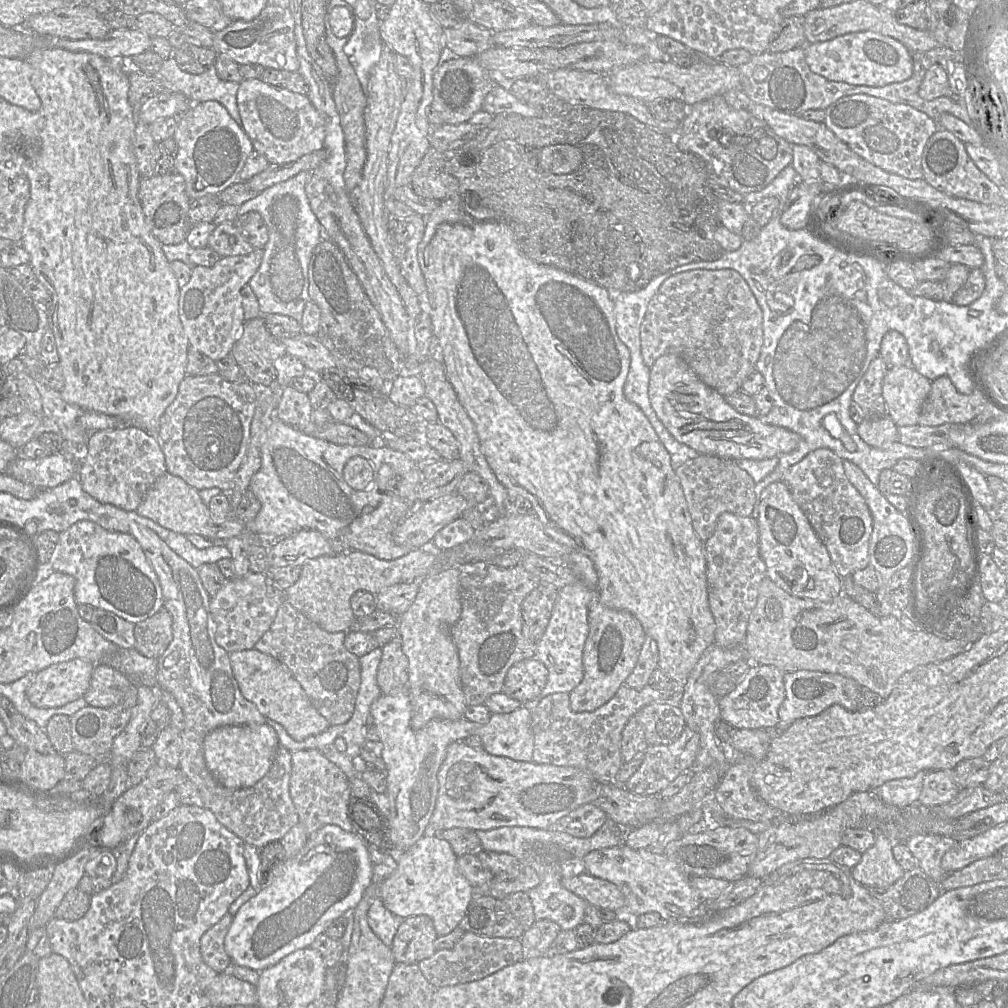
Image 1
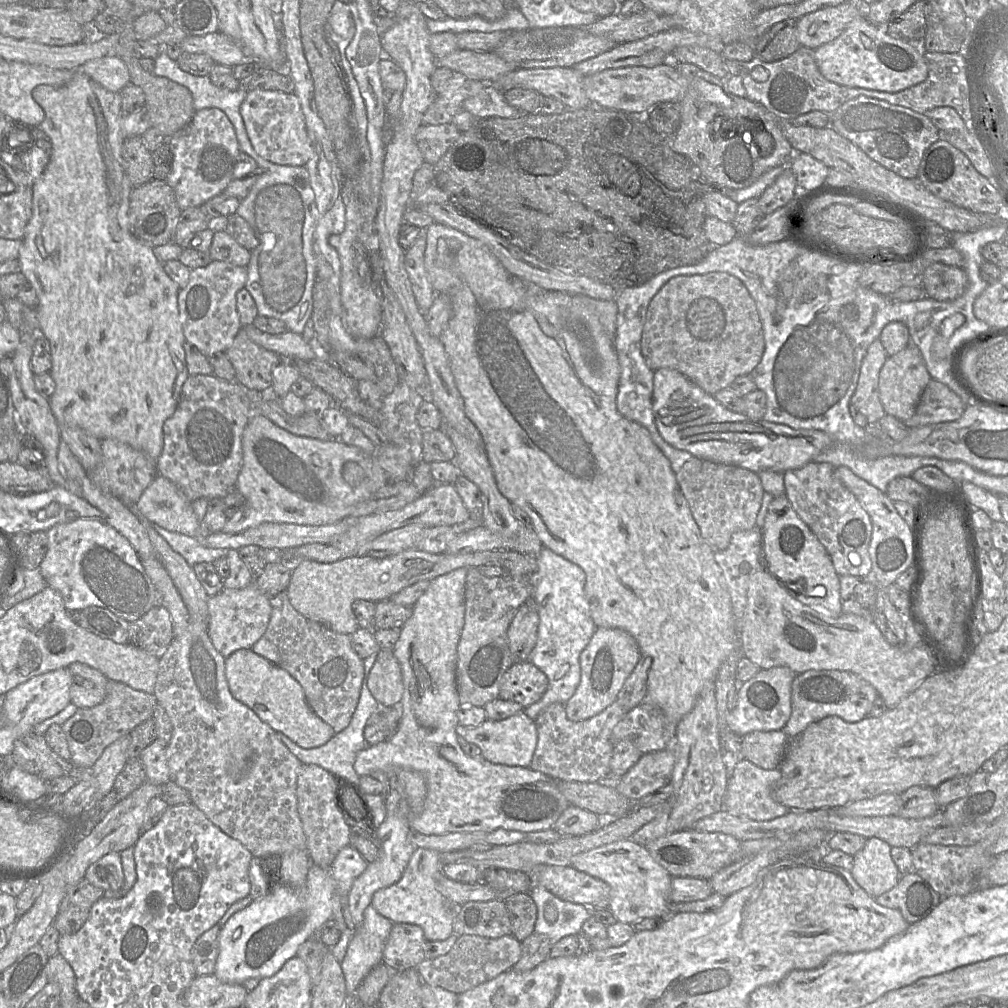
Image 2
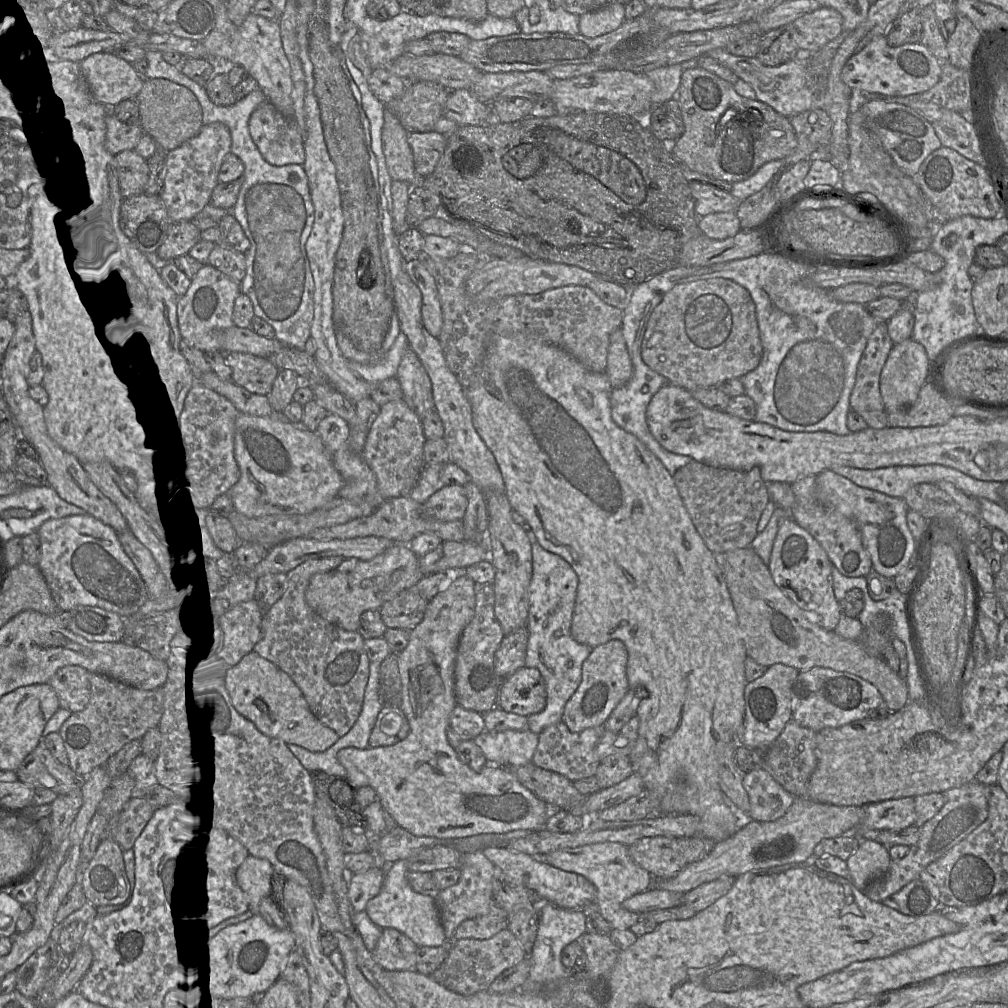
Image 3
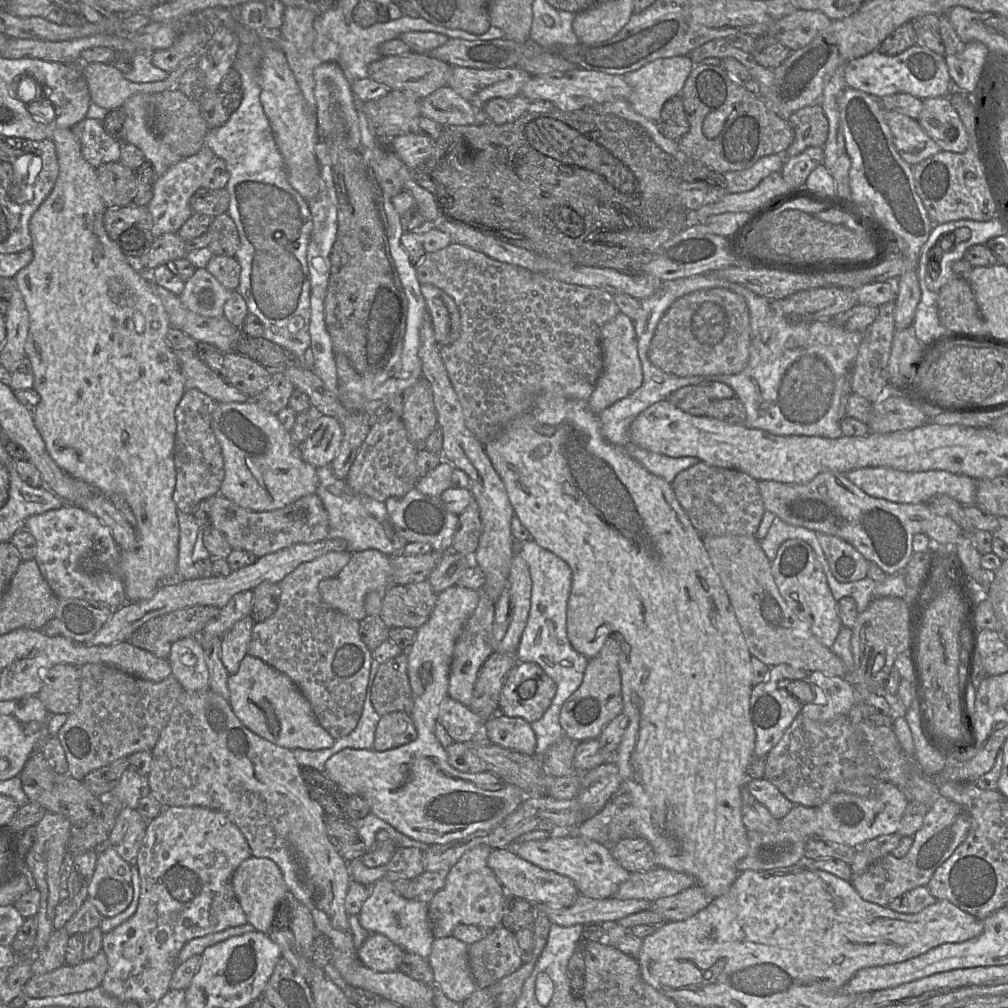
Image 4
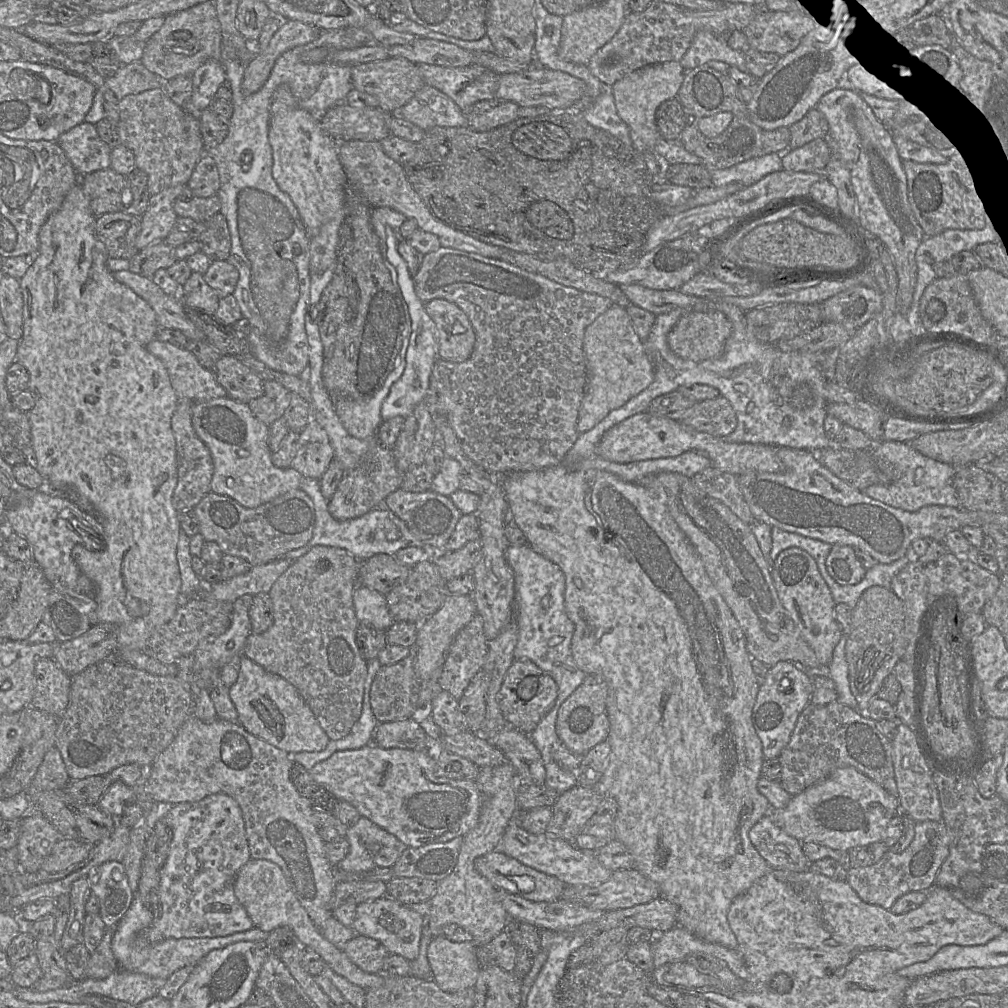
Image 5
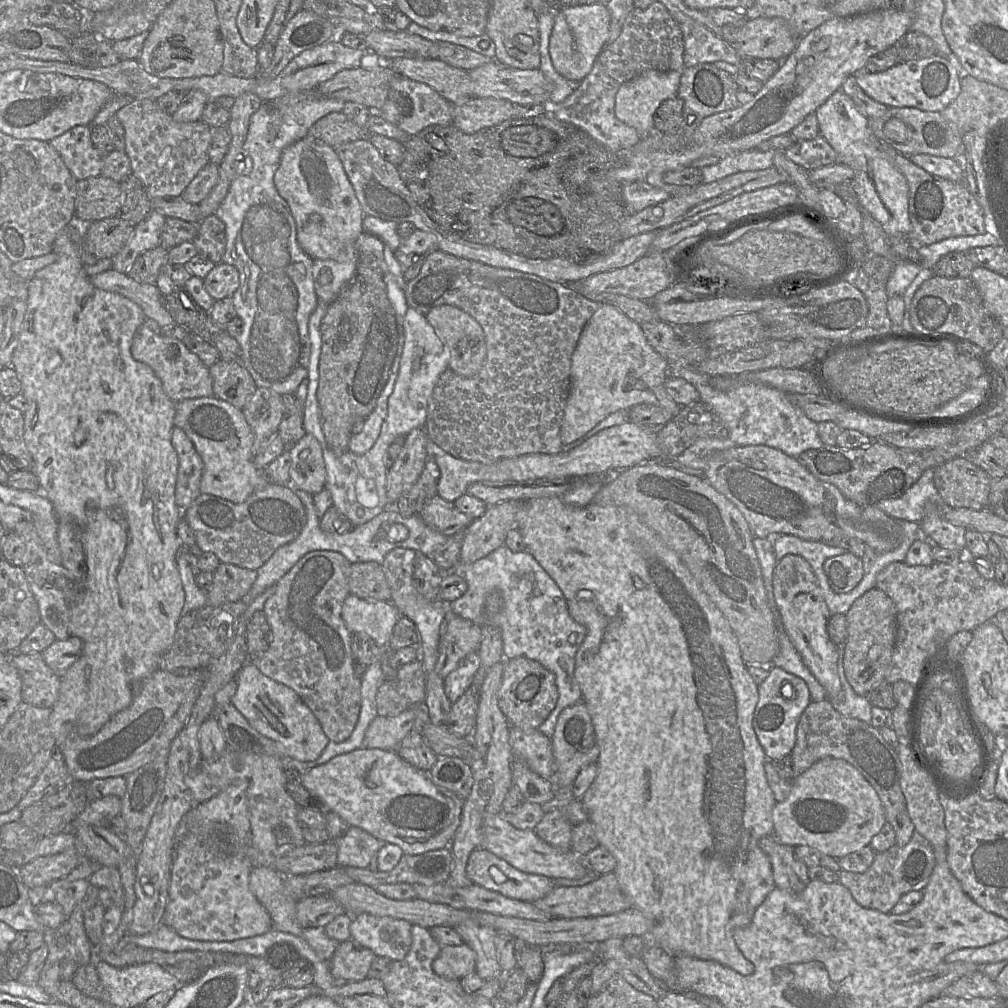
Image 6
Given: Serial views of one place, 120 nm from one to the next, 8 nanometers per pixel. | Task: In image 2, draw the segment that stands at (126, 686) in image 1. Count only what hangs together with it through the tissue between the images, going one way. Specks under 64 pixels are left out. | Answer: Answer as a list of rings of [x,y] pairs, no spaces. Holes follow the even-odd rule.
[[[75,662],[68,666],[72,677],[70,700],[78,708],[91,708],[106,697],[109,679],[99,670],[84,663]]]

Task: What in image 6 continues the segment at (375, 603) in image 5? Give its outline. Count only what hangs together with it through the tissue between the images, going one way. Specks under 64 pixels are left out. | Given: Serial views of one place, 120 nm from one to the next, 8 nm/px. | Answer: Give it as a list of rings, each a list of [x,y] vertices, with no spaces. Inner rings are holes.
[[[353,594],[345,599],[341,615],[352,634],[365,634],[381,648],[387,647],[400,617],[398,609],[390,601],[363,599]]]

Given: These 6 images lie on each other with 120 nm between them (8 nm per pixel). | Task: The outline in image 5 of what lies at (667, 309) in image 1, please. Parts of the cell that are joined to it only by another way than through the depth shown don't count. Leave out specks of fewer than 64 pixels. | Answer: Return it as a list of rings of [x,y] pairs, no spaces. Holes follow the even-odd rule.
[[[688,310],[667,335],[670,350],[694,362],[719,357],[732,331],[731,322],[719,310]]]

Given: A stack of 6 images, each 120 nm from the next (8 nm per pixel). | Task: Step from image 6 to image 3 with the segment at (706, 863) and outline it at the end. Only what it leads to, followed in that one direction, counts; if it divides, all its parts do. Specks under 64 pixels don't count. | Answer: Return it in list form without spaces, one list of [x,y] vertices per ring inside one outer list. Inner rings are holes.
[[[514,333],[512,335],[493,335],[490,337],[482,364],[474,374],[470,385],[465,391],[465,395],[471,405],[473,425],[479,436],[482,438],[486,446],[489,448],[489,450],[495,457],[505,485],[504,494],[512,510],[519,513],[529,523],[531,530],[534,534],[535,541],[537,541],[544,550],[556,554],[560,556],[562,559],[564,559],[573,568],[573,570],[578,576],[576,601],[570,630],[572,638],[576,642],[590,646],[592,648],[595,648],[598,645],[601,645],[611,639],[621,640],[624,643],[628,652],[627,678],[629,688],[635,689],[638,686],[644,686],[648,690],[648,695],[647,697],[641,700],[636,714],[639,718],[638,738],[635,747],[629,756],[632,763],[633,772],[637,772],[641,775],[645,784],[645,789],[650,790],[651,792],[658,795],[660,804],[662,798],[667,794],[671,785],[673,785],[677,779],[684,776],[688,776],[689,778],[691,778],[698,790],[698,812],[692,814],[700,817],[698,834],[696,836],[705,837],[715,842],[721,842],[733,836],[741,827],[743,827],[743,821],[746,821],[747,819],[747,814],[743,813],[738,808],[736,808],[732,801],[728,798],[728,796],[723,792],[720,785],[719,777],[720,756],[726,748],[727,744],[729,744],[731,741],[736,740],[737,743],[739,743],[739,736],[741,736],[741,730],[744,722],[744,690],[745,685],[747,683],[745,678],[745,659],[747,658],[746,647],[743,641],[741,629],[739,627],[737,614],[734,609],[728,587],[726,585],[719,558],[711,550],[708,549],[703,539],[699,535],[698,531],[696,530],[696,527],[686,507],[684,506],[683,500],[676,487],[673,476],[667,471],[667,469],[663,466],[659,459],[637,437],[622,430],[613,422],[611,418],[610,406],[611,391],[612,387],[605,372],[590,372],[574,356],[566,352],[564,349],[549,343],[536,341],[535,338],[526,335],[526,333]]]

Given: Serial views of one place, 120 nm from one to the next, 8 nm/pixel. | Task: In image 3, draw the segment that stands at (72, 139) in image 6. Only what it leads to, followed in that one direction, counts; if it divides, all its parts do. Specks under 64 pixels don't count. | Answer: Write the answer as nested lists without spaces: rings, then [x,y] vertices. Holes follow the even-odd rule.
[[[113,115],[105,117],[106,134],[104,151],[115,155],[124,150],[134,150],[144,131],[140,124],[127,124]]]

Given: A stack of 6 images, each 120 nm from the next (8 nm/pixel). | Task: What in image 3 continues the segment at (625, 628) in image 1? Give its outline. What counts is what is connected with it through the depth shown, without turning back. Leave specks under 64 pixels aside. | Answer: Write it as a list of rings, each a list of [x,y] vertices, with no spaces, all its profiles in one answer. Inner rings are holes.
[[[611,639],[593,648],[582,665],[582,681],[565,705],[562,721],[571,732],[604,726],[604,723],[625,696],[629,688],[627,678],[628,652],[621,640]]]

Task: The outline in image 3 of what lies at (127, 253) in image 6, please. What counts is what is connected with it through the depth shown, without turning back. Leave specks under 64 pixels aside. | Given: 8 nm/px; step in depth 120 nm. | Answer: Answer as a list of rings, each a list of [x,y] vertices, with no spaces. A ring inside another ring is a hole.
[[[222,123],[204,125],[200,132],[179,147],[166,153],[166,172],[158,194],[171,222],[191,221],[209,204],[225,157],[231,152],[231,135]]]

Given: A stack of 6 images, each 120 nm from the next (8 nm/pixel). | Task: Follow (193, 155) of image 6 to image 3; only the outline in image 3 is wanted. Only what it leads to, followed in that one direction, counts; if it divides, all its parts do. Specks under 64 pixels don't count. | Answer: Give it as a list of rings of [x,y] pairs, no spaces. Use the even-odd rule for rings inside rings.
[[[144,78],[143,87],[136,96],[140,125],[158,147],[168,152],[195,137],[203,124],[203,112],[195,94],[178,83],[164,78]]]

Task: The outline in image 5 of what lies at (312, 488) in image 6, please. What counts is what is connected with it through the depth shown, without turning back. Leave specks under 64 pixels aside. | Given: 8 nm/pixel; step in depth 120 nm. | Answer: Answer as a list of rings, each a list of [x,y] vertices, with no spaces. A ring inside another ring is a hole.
[[[311,418],[300,432],[297,453],[290,467],[305,478],[321,479],[333,458],[326,431]]]

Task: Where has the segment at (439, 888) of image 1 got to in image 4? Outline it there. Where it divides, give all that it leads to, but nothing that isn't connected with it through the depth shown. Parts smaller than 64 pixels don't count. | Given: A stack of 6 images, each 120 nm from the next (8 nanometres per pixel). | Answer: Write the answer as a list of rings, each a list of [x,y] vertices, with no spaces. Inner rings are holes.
[[[382,877],[370,887],[370,895],[361,906],[360,925],[370,934],[382,934],[406,953],[414,953],[427,959],[434,936],[428,918],[428,904],[416,899],[406,899],[395,891],[393,884]]]

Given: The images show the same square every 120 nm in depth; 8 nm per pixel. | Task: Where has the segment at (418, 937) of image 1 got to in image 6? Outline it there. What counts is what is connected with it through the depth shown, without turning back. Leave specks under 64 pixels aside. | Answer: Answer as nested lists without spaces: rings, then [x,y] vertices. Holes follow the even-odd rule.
[[[351,938],[341,942],[329,960],[331,974],[338,982],[354,982],[365,979],[376,955]]]

